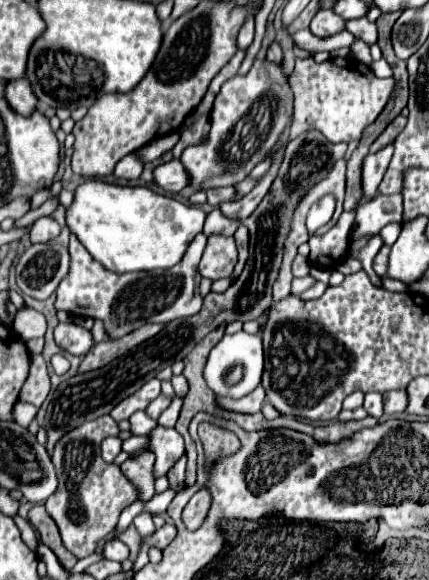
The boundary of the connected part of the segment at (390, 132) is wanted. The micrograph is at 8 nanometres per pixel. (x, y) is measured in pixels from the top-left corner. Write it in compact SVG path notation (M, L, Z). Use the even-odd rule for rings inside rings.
M398 115L382 133L380 133L380 137L370 145L370 151L372 153L376 153L378 149L382 149L384 145L388 145L388 143L392 143L394 139L396 139L396 135L404 129L404 125L406 125L406 117L404 115Z

